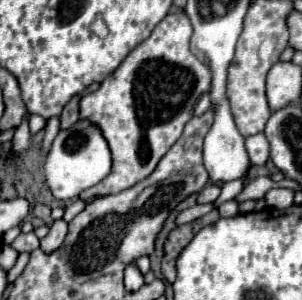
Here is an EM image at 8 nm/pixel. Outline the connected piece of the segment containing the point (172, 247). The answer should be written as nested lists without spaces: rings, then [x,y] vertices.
[[[212,210],[210,214],[198,218],[196,222],[182,224],[168,234],[168,238],[164,242],[164,258],[162,258],[162,272],[164,272],[166,282],[174,282],[174,278],[176,278],[176,268],[174,268],[176,254],[180,254],[180,250],[192,240],[192,234],[196,234],[196,230],[200,230],[204,226],[210,226],[212,222],[218,222],[218,218],[220,218],[218,210]]]

